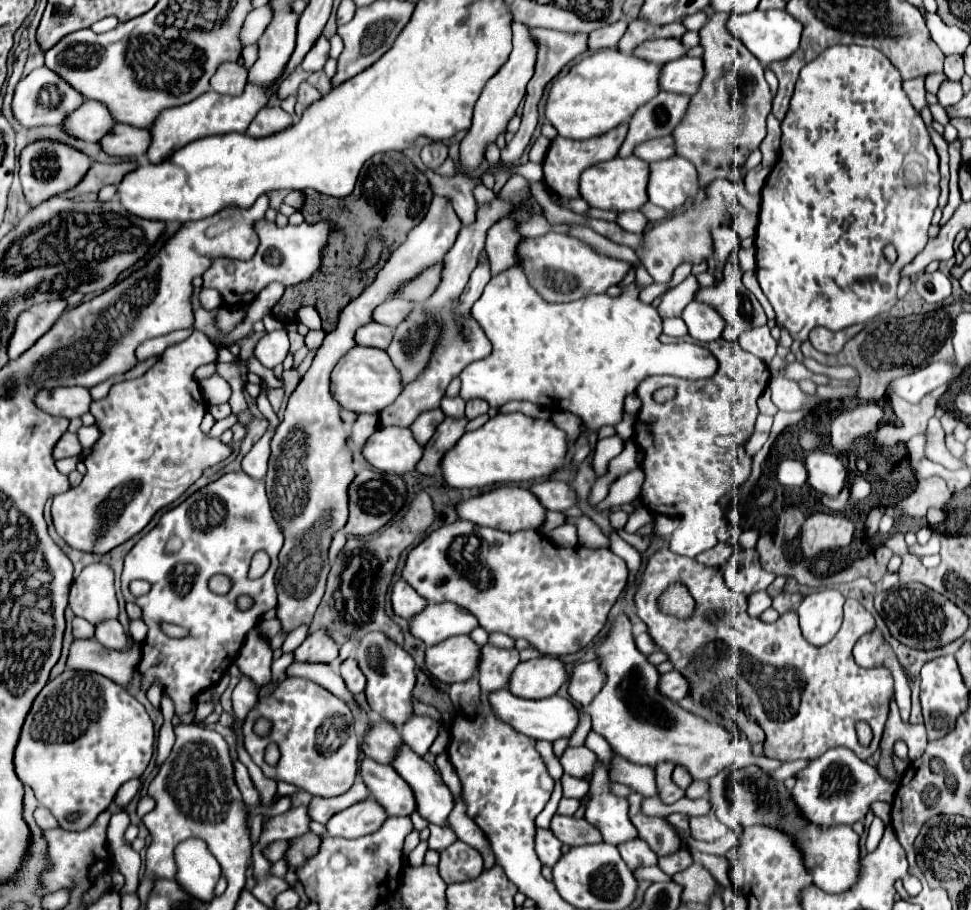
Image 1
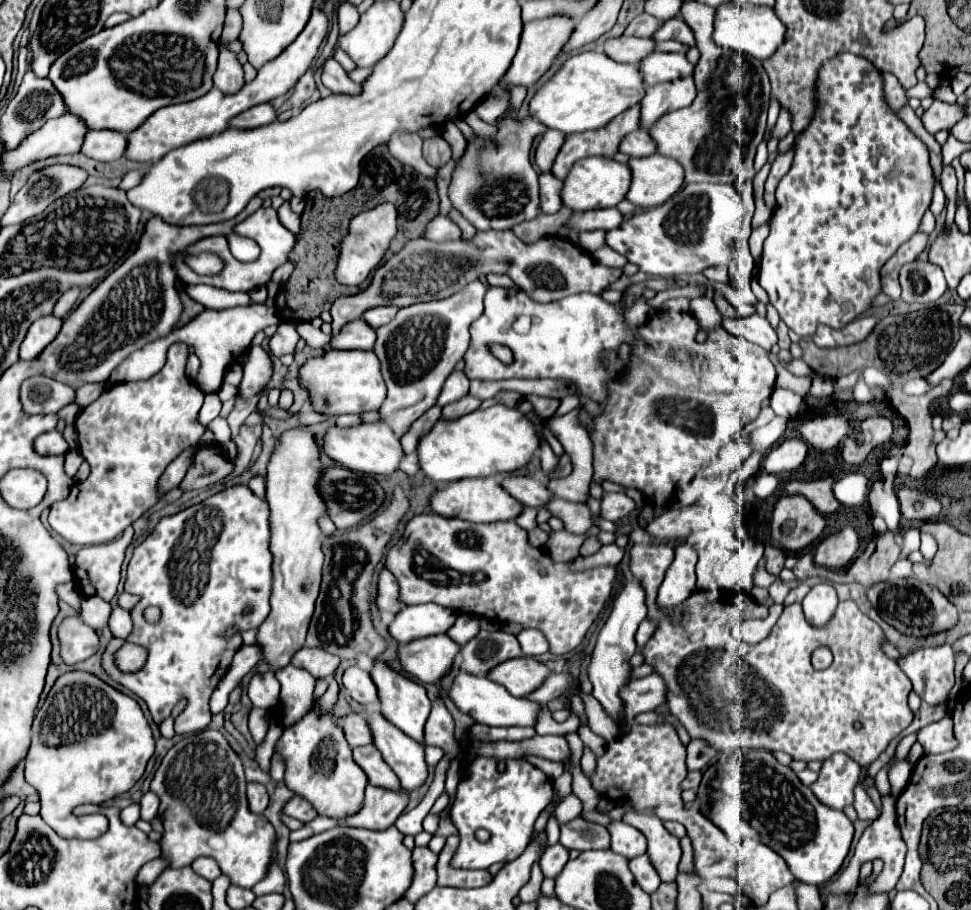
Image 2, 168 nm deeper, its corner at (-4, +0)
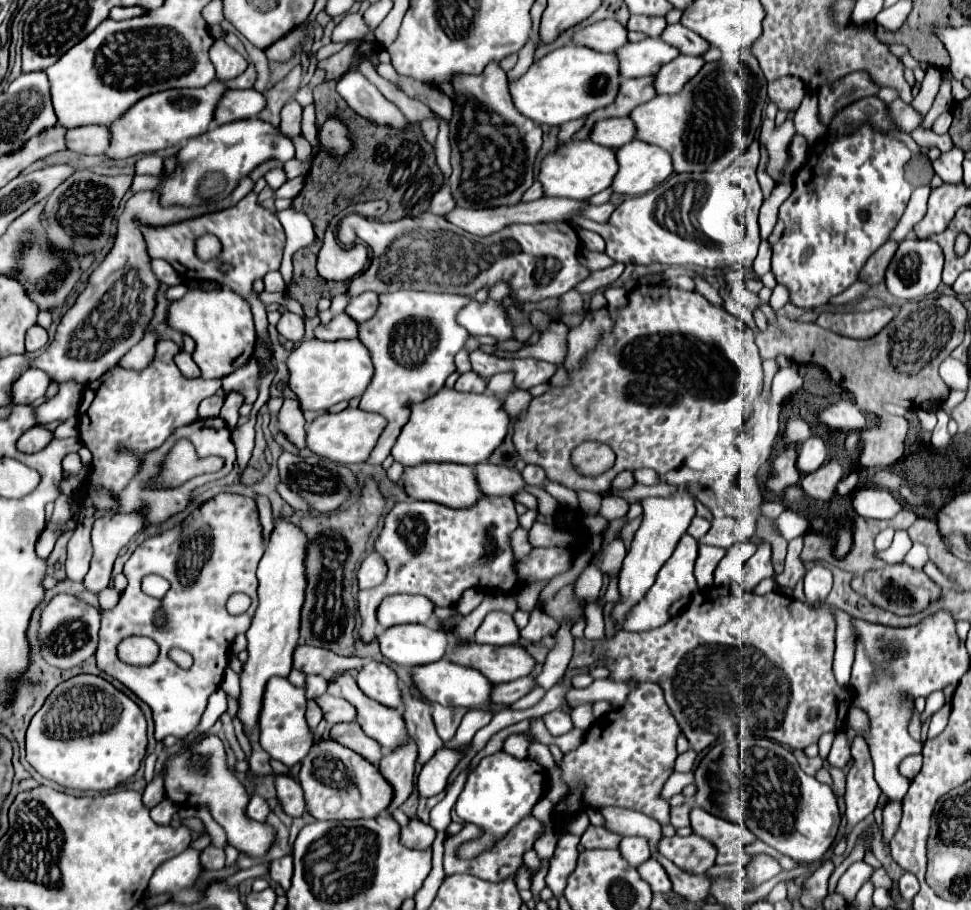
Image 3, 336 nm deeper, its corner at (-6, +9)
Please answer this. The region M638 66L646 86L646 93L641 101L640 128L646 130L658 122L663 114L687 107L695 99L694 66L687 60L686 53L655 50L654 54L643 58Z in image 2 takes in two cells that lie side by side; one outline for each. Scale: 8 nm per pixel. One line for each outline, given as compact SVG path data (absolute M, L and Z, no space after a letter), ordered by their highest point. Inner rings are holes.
M658 52L646 56L638 63L645 86L671 82L694 74L694 66L686 53Z
M693 75L646 86L646 93L641 101L640 128L646 130L650 125L658 122L663 114L689 106L695 96Z

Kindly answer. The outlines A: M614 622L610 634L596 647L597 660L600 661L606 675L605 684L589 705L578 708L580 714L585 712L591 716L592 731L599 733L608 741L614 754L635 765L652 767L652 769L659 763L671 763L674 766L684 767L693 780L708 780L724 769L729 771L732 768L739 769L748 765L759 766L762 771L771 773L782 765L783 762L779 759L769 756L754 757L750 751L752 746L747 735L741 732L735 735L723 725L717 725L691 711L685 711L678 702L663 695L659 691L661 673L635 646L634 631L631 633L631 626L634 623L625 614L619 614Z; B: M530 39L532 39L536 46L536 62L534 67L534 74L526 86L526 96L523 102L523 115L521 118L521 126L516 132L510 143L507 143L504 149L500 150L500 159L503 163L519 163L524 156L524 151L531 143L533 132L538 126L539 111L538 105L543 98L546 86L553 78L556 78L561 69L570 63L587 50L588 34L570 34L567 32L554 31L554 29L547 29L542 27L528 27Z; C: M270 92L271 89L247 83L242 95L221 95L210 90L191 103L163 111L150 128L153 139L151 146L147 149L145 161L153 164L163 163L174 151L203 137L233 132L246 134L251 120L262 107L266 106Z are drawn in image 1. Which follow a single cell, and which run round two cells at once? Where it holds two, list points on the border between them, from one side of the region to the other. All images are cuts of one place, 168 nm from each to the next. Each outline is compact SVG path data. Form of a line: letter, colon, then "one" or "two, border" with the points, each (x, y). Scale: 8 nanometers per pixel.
A: one
B: one
C: one

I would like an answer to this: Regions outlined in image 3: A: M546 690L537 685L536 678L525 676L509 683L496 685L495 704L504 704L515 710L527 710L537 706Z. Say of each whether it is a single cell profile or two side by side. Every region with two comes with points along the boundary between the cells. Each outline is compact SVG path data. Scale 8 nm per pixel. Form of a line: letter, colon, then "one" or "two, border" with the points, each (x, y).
A: two, border (538, 686), (517, 699), (510, 707)

